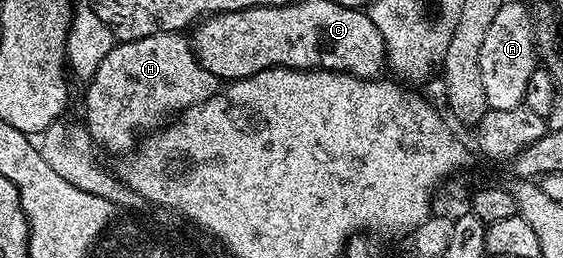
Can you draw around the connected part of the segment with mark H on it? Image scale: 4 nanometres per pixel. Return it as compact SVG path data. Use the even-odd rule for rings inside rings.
M159 32L155 36L143 36L134 42L118 41L111 52L107 52L103 64L99 64L99 72L88 79L86 86L89 87L85 90L84 126L98 147L106 146L111 153L125 156L138 145L137 133L140 130L156 131L166 120L180 116L193 106L205 102L217 93L219 79L207 68L203 68L203 64L199 64L192 41L184 33Z

